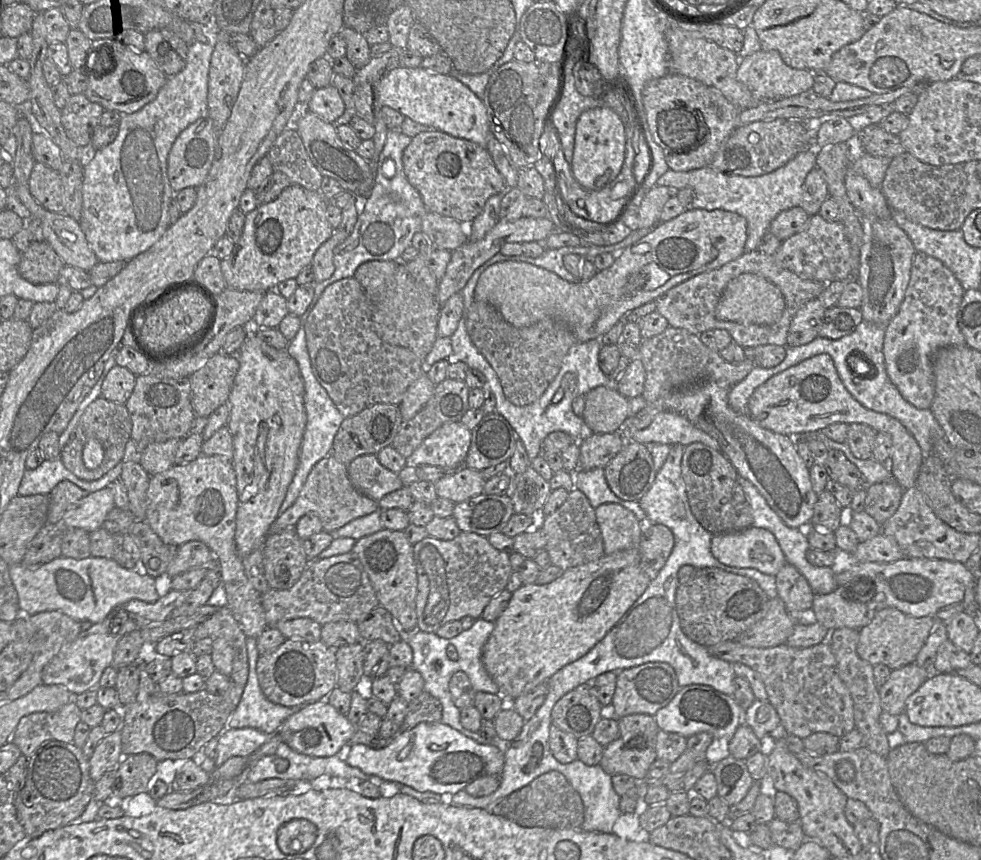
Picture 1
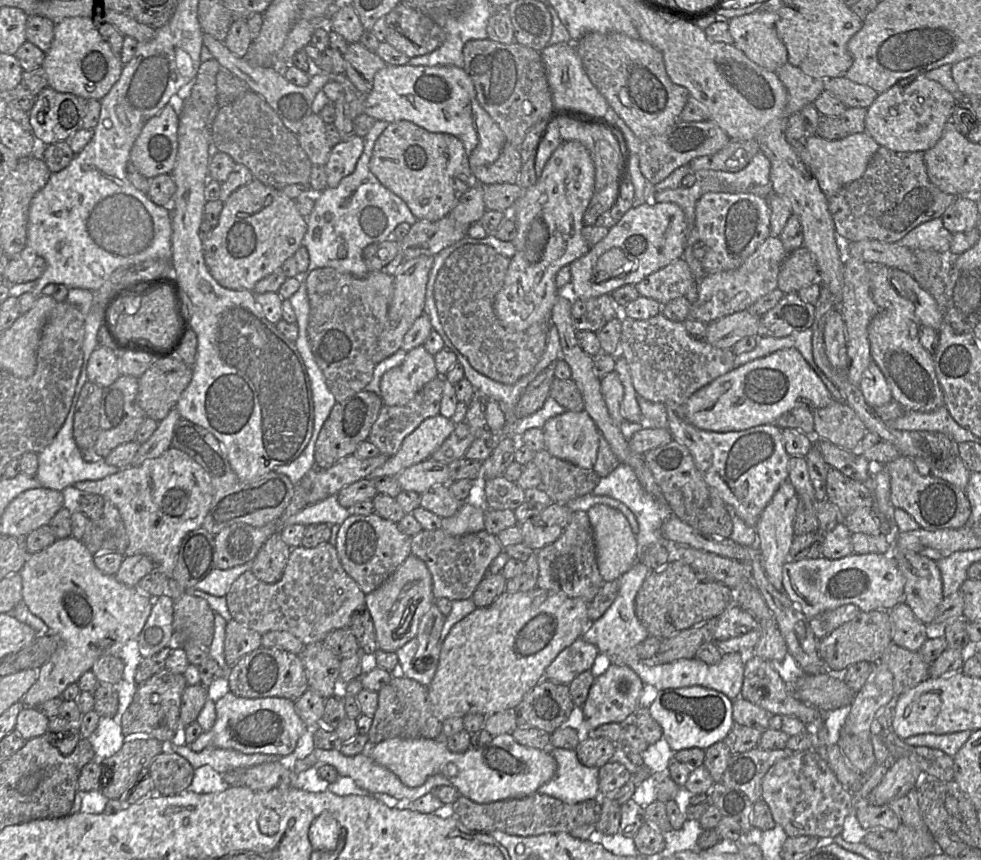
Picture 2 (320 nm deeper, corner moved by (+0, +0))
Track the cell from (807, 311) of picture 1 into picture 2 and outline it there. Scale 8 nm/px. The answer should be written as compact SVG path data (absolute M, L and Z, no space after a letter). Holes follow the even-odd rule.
M744 310L719 318L707 324L704 340L717 348L732 349L743 337L758 335L760 317Z

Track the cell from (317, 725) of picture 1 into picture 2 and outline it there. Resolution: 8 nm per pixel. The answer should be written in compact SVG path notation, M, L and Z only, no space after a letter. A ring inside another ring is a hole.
M229 691L215 702L216 721L210 731L189 745L194 752L206 747L233 749L246 754L273 754L286 756L292 753L298 739L307 727L295 710L294 701L280 697L245 698Z

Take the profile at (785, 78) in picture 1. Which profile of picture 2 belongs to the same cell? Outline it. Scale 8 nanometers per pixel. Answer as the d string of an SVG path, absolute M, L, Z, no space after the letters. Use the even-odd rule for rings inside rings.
M756 10L729 20L734 45L759 66L776 72L788 62L784 43L777 35L778 15Z

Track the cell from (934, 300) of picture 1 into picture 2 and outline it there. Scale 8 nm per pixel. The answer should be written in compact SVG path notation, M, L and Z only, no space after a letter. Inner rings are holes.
M873 361L866 369L859 384L859 389L866 404L871 409L886 405L893 400L891 390L883 373Z

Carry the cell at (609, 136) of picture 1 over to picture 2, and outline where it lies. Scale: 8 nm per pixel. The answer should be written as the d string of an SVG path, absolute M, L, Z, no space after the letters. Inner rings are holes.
M577 141L562 142L547 161L541 175L537 179L537 182L529 188L523 190L523 195L514 204L510 212L504 213L508 218L512 218L517 226L517 235L512 241L516 251L514 256L510 259L509 267L504 279L504 284L501 290L497 293L494 301L494 310L499 320L506 326L516 330L525 330L535 324L551 323L552 309L559 293L555 283L557 273L561 268L569 266L573 261L586 254L590 249L589 245L582 236L584 213L595 192L595 167L588 150Z

